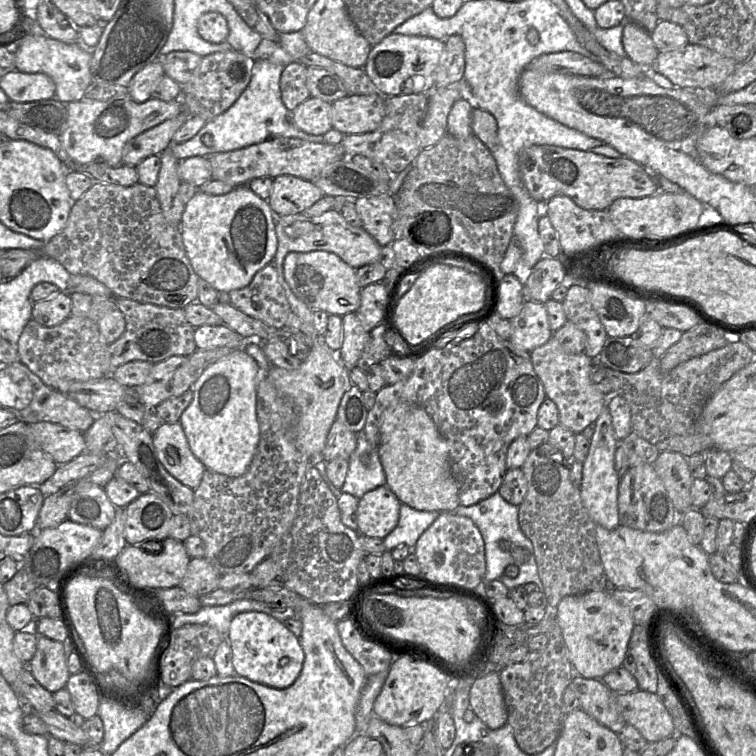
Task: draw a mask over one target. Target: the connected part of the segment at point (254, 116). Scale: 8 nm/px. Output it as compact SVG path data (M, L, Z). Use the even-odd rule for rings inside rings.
M256 60L250 82L240 97L228 110L207 121L194 137L182 143L170 145L173 155L178 160L194 156L210 156L215 153L238 150L277 137L291 137L323 143L323 135L311 135L300 130L294 124L291 112L283 104L280 77L285 67L269 60ZM205 134L213 136L213 146L208 147L203 144L202 137Z

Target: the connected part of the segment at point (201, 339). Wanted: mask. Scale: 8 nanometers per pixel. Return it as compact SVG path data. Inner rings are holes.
M203 325L195 328L194 341L200 350L209 350L218 347L229 347L231 349L244 349L246 342L238 333L227 325Z

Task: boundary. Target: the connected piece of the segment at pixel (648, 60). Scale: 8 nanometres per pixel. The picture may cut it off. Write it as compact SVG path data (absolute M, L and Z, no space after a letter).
M627 19L622 32L622 44L626 55L644 67L652 67L659 54L651 33Z

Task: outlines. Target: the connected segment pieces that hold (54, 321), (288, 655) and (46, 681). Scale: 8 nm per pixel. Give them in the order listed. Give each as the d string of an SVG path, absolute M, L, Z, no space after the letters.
M64 291L32 304L31 318L45 327L58 325L70 315L71 298L70 294Z
M257 611L236 614L227 639L232 648L235 674L276 689L291 686L301 673L305 654L300 640L274 617Z
M38 635L36 652L27 665L37 682L49 692L66 687L70 673L62 642Z

